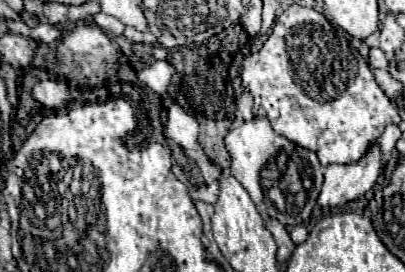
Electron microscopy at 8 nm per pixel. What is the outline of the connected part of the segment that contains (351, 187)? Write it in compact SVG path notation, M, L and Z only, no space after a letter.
M373 144L365 158L355 164L331 164L325 168L325 182L319 192L319 206L343 206L371 190L381 172L381 152Z

